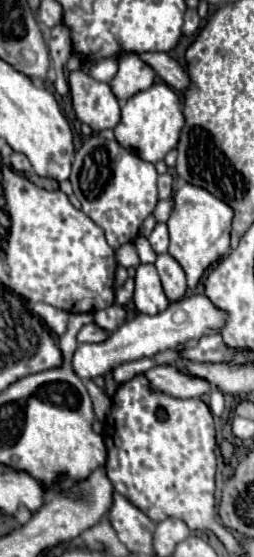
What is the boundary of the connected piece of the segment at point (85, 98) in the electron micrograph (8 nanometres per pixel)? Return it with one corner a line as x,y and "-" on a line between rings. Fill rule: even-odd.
81,69
69,75
69,91
77,119
95,131
113,129
121,119
119,99
109,83
101,83

